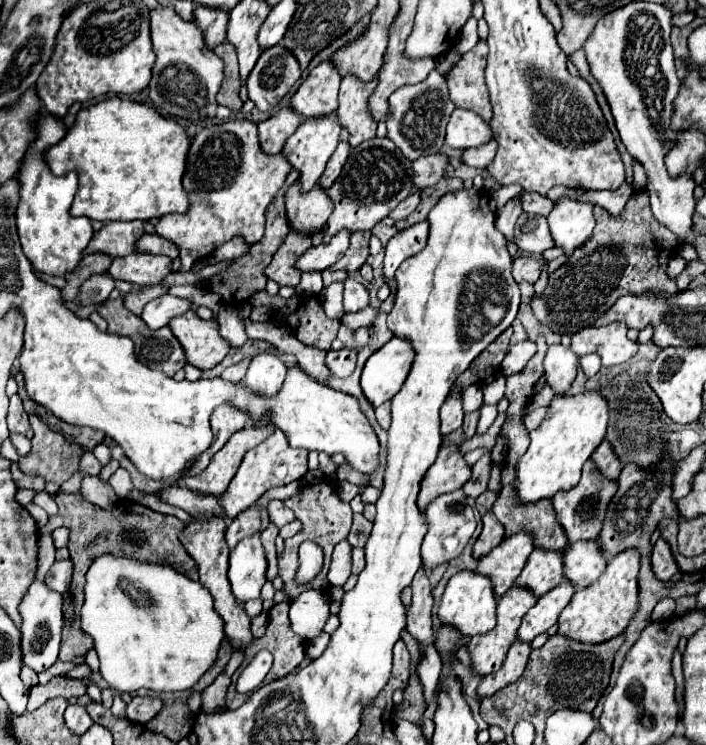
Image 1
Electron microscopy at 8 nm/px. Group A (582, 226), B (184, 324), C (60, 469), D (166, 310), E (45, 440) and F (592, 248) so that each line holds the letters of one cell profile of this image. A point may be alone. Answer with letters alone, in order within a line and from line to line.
A
B
C E
D
F

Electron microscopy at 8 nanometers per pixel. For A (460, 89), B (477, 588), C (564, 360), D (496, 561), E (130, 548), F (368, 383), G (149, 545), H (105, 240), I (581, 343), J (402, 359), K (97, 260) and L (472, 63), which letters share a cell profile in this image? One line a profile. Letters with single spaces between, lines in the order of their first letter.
A L
B
C
D
E G
F J
H
I
K

